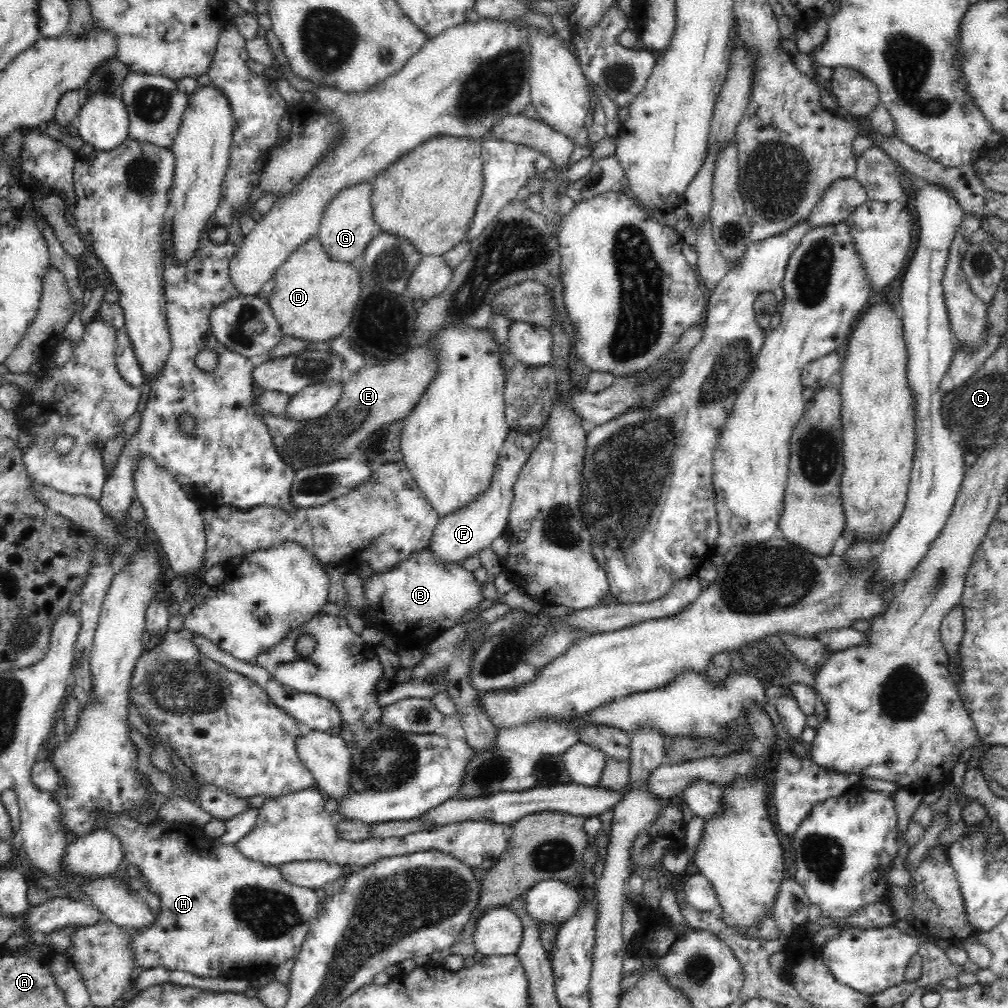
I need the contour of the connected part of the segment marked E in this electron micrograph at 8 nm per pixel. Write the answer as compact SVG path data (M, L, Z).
M430 341L408 348L402 356L392 360L385 365L367 365L360 368L352 379L342 385L343 393L338 402L317 423L308 421L293 422L292 419L284 416L272 416L264 412L261 418L266 423L266 428L271 433L272 442L278 449L280 457L287 462L288 466L295 471L302 470L316 465L331 464L333 461L344 459L350 456L350 452L356 452L356 448L369 438L372 433L379 431L383 426L392 422L404 420L419 403L419 398L426 392L431 380L440 372L440 349L434 347Z

